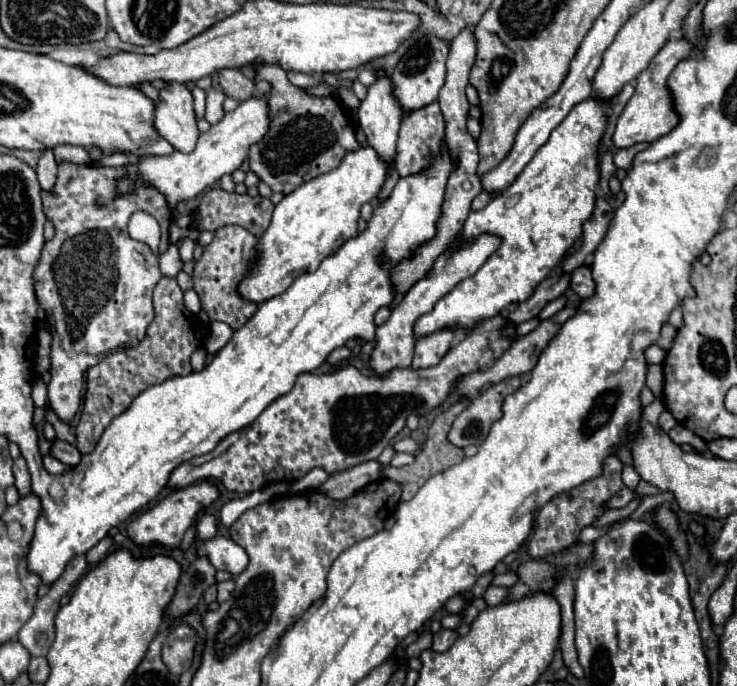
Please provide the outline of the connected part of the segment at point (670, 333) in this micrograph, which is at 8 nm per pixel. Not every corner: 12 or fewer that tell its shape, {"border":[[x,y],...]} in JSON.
{"border":[[664,324],[662,334],[656,344],[664,350],[670,350],[676,328]]}

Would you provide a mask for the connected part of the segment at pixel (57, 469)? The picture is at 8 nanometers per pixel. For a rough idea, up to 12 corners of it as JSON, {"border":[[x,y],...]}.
{"border":[[44,456],[42,464],[50,474],[64,474],[66,464],[52,456]]}

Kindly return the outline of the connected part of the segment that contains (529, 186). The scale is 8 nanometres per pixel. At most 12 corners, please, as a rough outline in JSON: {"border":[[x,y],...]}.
{"border":[[588,98],[512,186],[470,212],[462,242],[496,254],[416,338],[524,302],[582,236],[606,106]]}

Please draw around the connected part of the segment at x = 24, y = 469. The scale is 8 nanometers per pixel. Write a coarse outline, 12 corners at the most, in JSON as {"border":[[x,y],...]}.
{"border":[[22,456],[14,460],[20,498],[30,494],[30,472]]}

